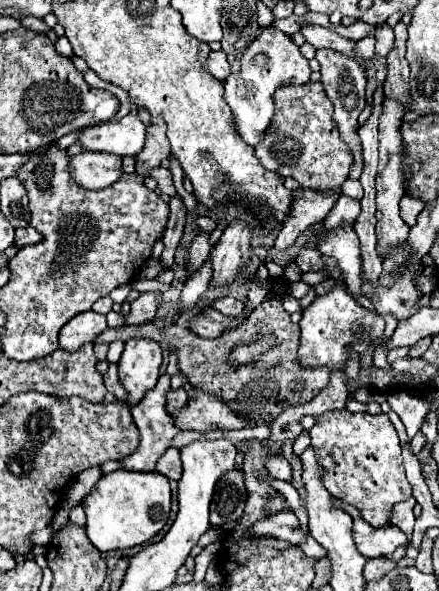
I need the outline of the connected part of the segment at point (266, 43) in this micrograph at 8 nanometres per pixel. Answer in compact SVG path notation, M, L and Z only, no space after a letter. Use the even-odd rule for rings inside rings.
M273 26L265 28L247 46L247 50L241 58L241 70L237 74L231 74L225 80L225 102L233 110L233 116L237 120L239 134L241 134L243 142L247 142L251 146L257 146L261 142L261 138L263 138L263 134L269 128L271 118L273 118L273 92L285 84L309 82L309 76L311 76L309 60L299 52L299 46L295 46L295 42L287 34L283 34L281 30L277 30ZM257 54L267 56L265 66L253 64L253 58Z

